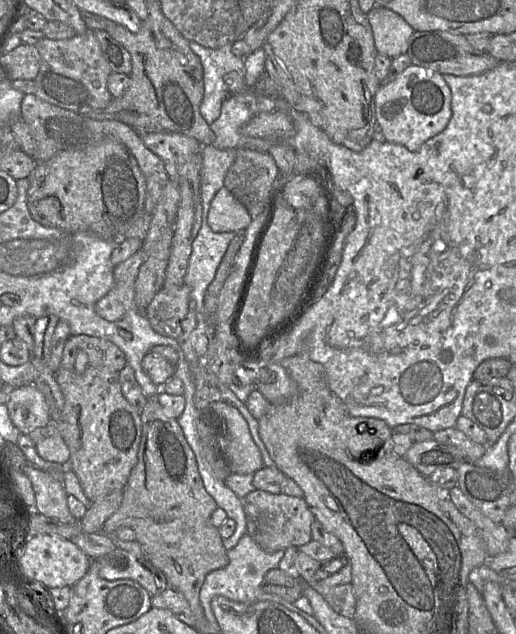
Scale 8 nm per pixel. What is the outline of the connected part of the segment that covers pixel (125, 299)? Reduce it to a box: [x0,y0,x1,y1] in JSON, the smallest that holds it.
[95,249,146,321]

